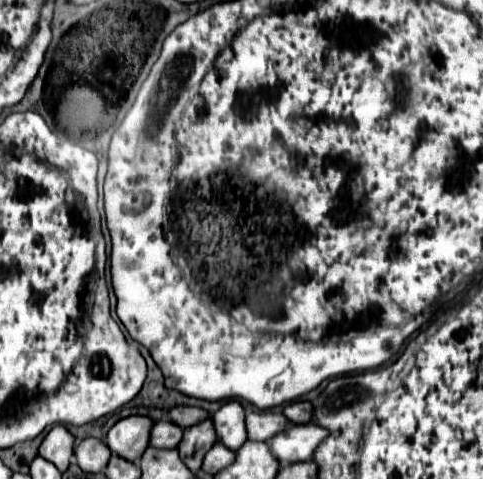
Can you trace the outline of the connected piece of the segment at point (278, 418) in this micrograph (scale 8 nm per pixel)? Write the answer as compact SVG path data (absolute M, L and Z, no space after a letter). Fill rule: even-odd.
M260 411L246 415L246 433L248 441L268 441L282 429L286 429L288 419L282 413Z

